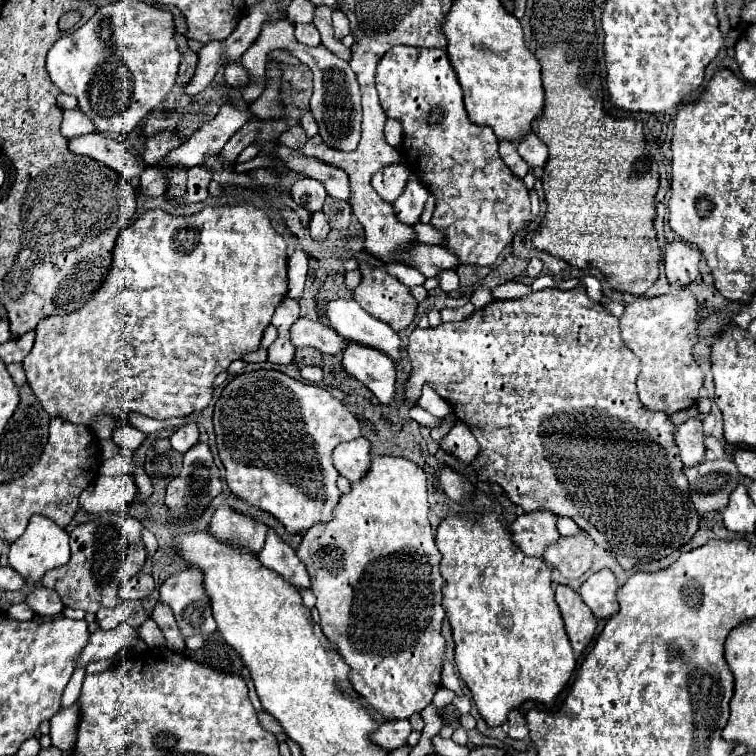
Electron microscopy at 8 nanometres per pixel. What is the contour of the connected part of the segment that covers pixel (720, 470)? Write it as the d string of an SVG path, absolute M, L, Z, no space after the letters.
M732 460L702 462L698 466L684 468L684 474L692 488L692 502L700 514L708 514L712 510L722 512L728 504L728 494L732 494L736 486L746 484Z

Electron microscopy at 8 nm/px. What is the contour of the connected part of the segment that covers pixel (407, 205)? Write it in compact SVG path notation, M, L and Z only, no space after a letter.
M412 176L406 190L393 203L394 214L402 224L414 226L420 222L420 216L428 198L428 188L422 184L424 182L420 182L420 178Z

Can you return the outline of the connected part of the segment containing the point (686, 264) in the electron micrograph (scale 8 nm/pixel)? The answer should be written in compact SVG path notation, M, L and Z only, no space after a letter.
M672 242L664 254L664 272L670 284L688 286L698 276L700 250L690 248L686 242Z

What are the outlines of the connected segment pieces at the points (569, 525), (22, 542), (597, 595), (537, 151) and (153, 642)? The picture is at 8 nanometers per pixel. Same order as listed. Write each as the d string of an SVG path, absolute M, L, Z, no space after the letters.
M558 518L556 520L556 528L560 530L562 536L572 536L572 534L578 534L580 532L580 528L570 518Z
M32 516L28 528L24 530L24 534L12 542L8 558L10 558L10 566L24 578L26 584L36 584L42 580L42 576L48 570L54 570L58 566L64 566L70 560L70 544L68 544L70 536L66 534L64 528L56 526L50 518L44 516Z
M600 570L592 574L580 588L582 600L590 606L596 618L608 620L616 614L618 610L618 600L616 600L616 590L618 582L612 570Z
M528 134L520 144L518 144L518 154L522 156L522 160L532 168L544 168L546 160L548 160L548 148L544 142L538 140L538 136Z
M148 618L140 626L140 638L148 644L148 648L162 648L166 644L166 638L164 638L162 630L158 628L158 624L152 618Z

